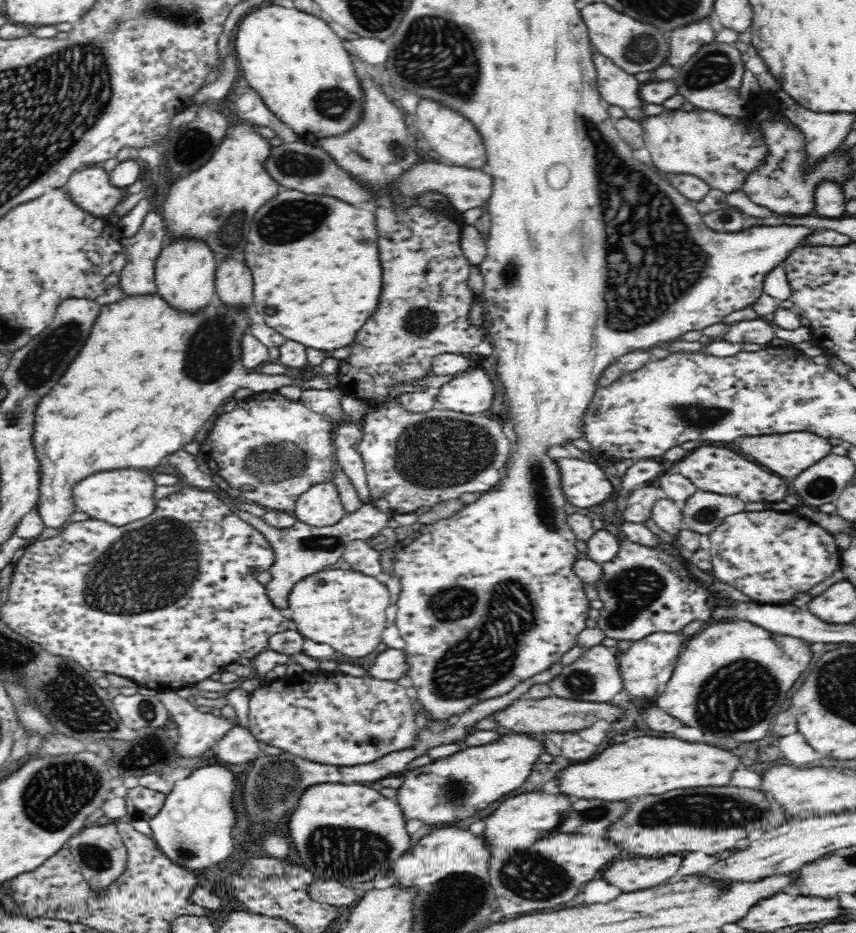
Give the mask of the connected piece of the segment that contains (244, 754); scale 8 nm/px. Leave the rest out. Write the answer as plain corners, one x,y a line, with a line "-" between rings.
236,725
218,740
214,748
224,762
242,764
260,756
261,749
258,741
250,729

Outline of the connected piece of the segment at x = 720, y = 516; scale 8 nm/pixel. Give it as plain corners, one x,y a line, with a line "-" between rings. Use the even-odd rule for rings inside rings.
698,490
681,507
683,528
709,535
726,516
744,512
746,503
733,496

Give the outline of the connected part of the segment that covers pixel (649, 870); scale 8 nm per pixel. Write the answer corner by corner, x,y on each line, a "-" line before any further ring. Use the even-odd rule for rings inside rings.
668,854
662,857
634,857
612,863
604,873
604,879
626,892
644,890
658,886
672,876
682,866
683,854

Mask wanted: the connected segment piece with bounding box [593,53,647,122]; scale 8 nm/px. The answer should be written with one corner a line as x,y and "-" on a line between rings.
596,53
593,63
597,70
598,90
601,97
612,106
619,106
625,116
637,121
643,121
644,109
642,109
641,96
639,95
642,83
612,63
610,58

